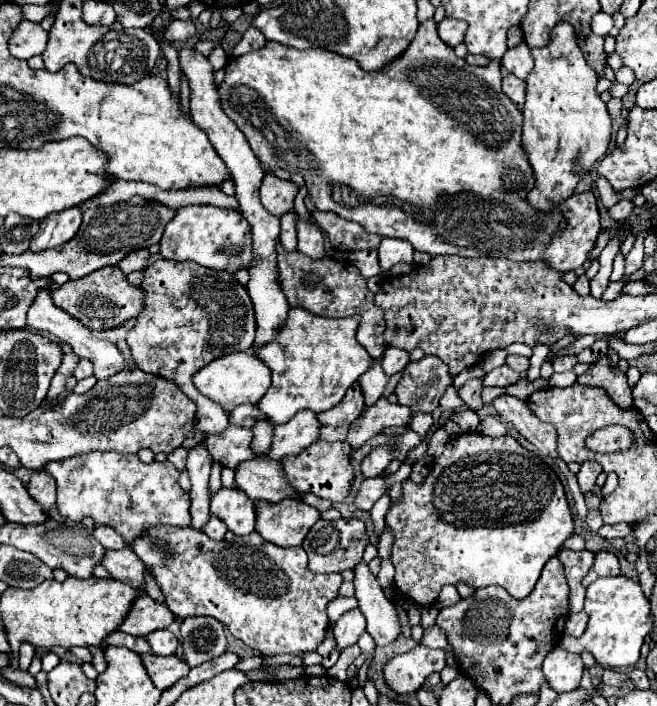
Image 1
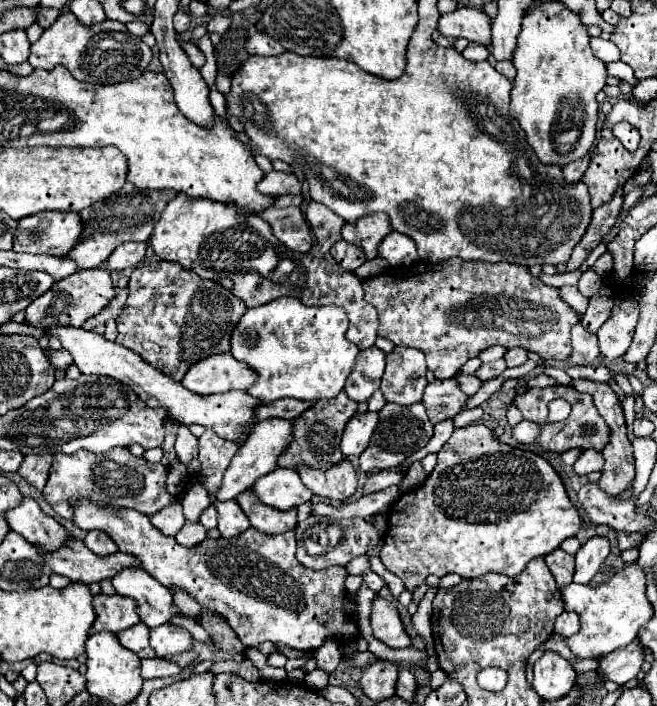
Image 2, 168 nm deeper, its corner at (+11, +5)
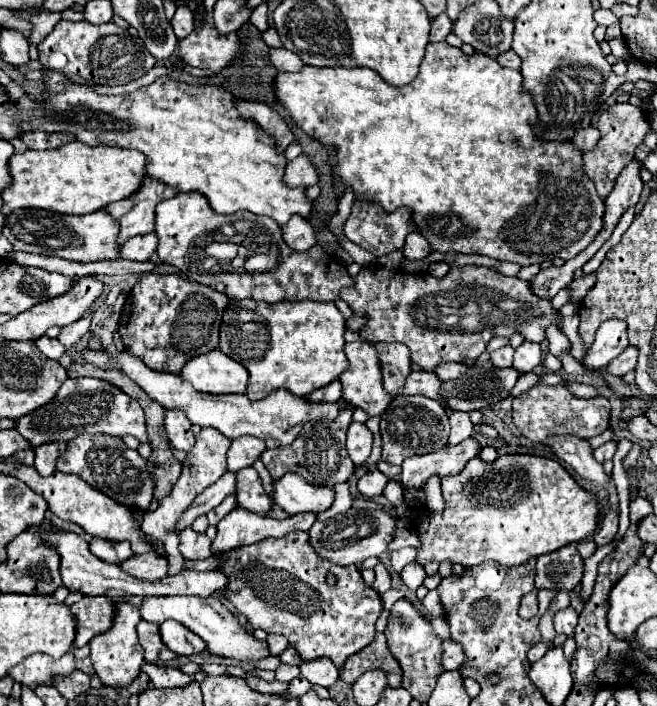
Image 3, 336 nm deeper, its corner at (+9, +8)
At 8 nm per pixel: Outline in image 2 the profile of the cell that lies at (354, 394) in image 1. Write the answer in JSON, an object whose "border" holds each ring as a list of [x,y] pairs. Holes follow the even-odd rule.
{"border":[[[340,393],[336,399],[324,399],[320,403],[314,403],[310,409],[306,409],[300,417],[294,419],[294,441],[288,445],[288,449],[278,459],[278,467],[296,467],[298,463],[306,463],[310,467],[326,469],[342,459],[340,451],[340,437],[344,431],[344,425],[352,415],[356,415],[356,401],[348,399],[348,395]]]}

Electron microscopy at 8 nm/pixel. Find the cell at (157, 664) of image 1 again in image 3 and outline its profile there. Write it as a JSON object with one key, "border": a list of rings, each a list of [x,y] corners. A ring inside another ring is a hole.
{"border":[[[146,662],[142,670],[150,676],[154,688],[184,688],[188,682],[192,682],[188,674],[182,674],[178,668],[172,666],[156,666]]]}

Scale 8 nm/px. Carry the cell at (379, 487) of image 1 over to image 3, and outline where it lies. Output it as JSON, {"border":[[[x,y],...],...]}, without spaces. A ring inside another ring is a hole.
{"border":[[[466,438],[456,446],[444,446],[438,452],[430,452],[424,456],[412,456],[402,464],[402,486],[406,488],[422,488],[430,476],[454,476],[462,472],[468,460],[478,456],[482,450],[476,438]]]}

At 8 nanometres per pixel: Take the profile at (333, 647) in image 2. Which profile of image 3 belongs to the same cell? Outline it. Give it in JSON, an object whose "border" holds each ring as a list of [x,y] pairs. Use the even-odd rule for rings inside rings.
{"border":[[[318,658],[312,662],[302,662],[300,670],[302,670],[302,676],[306,680],[310,680],[312,686],[328,688],[338,680],[338,668],[330,660],[324,660],[324,658]]]}

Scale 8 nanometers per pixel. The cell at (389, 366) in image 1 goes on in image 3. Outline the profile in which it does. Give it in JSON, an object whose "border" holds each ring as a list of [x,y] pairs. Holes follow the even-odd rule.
{"border":[[[346,342],[344,354],[348,358],[348,368],[340,376],[344,388],[342,398],[362,408],[370,418],[380,416],[380,412],[388,408],[392,396],[388,396],[382,386],[382,372],[374,346],[366,342]]]}

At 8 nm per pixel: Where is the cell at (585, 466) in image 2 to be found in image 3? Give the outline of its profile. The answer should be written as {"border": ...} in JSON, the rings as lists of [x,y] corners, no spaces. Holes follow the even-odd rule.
{"border":[[[610,440],[610,442],[606,442],[606,444],[602,444],[602,446],[598,446],[598,448],[594,450],[594,458],[596,458],[598,462],[604,462],[604,460],[612,460],[612,456],[614,456],[616,448],[618,448],[616,440]]]}

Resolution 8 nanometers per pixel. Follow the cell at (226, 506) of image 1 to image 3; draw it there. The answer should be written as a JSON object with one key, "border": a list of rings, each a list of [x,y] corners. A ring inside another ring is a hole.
{"border":[[[236,508],[220,520],[218,534],[212,540],[212,552],[222,554],[240,546],[256,544],[266,538],[280,538],[294,530],[310,530],[314,524],[314,514],[298,514],[286,520],[274,520],[270,516],[258,516],[244,508]]]}

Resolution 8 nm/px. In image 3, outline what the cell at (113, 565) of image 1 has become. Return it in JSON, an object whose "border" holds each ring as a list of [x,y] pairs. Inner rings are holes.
{"border":[[[148,596],[144,598],[144,604],[140,606],[140,614],[146,622],[162,624],[164,620],[172,618],[186,628],[190,628],[194,634],[198,634],[206,642],[206,650],[214,656],[234,658],[240,662],[258,662],[262,658],[270,656],[268,644],[262,640],[256,640],[252,634],[248,634],[238,618],[216,598],[200,598],[200,596]]]}

